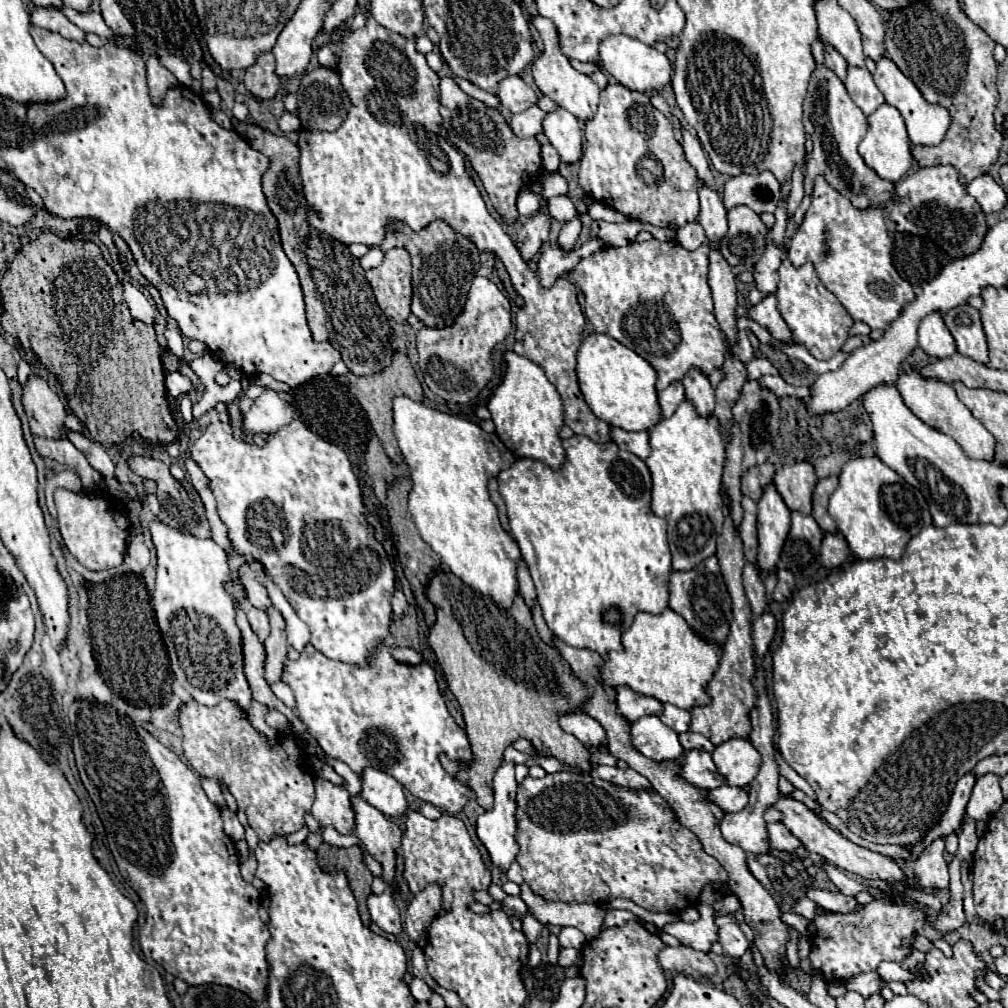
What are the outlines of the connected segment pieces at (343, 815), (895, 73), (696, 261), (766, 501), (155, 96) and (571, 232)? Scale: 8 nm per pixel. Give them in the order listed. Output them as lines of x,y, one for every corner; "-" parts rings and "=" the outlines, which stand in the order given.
316,777
316,799
312,805
312,815
320,825
330,825
338,833
348,835
354,829
354,811
350,803
350,793
342,785
330,785
330,781
=
882,57
876,63
876,71
874,71
874,83
876,87
882,91
884,99
888,105
894,105
904,121
906,121
906,129
908,129
908,137
914,145
938,145
944,139
944,133
950,125
950,115
944,107
940,105
930,105
926,103
926,99
922,97
922,93
918,91
918,87
904,77
904,73
894,65
894,61
890,61
888,57
=
656,239
644,243
630,243
626,247
604,247
602,251
582,259
570,273
572,281
582,289
586,303
584,315
592,323
592,327
600,333
608,333
642,359
650,361
650,365
658,373
656,389
662,391
666,385
674,381
682,381
682,377
692,369
702,369
702,373
710,375
714,369
720,369
724,363
726,341
712,313
712,295
708,287
708,247
702,245
696,251
686,251
678,243
660,243
=
768,485
758,501
758,571
766,577
778,563
790,529
790,511
782,497
=
150,55
146,59
146,67
148,67
148,87
150,87
150,97
154,103
160,103
164,93
170,87
178,85
178,79
160,63
160,59
156,55
=
574,217
572,221
564,223
564,227
562,227
560,235
558,235
558,247
564,249
564,251
572,251
576,247
578,235
580,235
580,219

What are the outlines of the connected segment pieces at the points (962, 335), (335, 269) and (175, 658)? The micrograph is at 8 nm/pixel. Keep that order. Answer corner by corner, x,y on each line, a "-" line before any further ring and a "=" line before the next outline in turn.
960,305
956,309
950,309
944,315
944,323
952,333
960,355
966,355
978,363
988,363
986,335
982,331
978,309
970,305
=
238,121
238,125
234,125
234,131
240,133
250,143
250,147
262,151
270,159
270,167
262,177
262,191
270,205
270,211
278,221
282,249
300,277
306,303
306,319
314,341
332,343
332,347
342,353
342,361
354,375
372,375
382,371
390,363
390,357
394,353
388,317
382,319
384,313
374,299
374,293
358,259
352,257
350,251
334,253
332,237
312,229
308,221
310,207
306,205
306,199
302,195
302,181
298,181
298,145
248,121
=
150,521
148,529
158,555
152,607
176,679
200,705
214,707
228,699
248,711
252,693
242,669
242,639
234,623
236,607
222,587
230,577
224,549
212,539
198,539
162,521

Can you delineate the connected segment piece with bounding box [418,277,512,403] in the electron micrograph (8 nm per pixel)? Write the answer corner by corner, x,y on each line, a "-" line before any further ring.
474,277
468,301
462,315
446,329
428,329
418,331
418,353
420,369
426,385
432,393
440,395
446,401
468,403
474,399
486,383
492,379
492,357
490,353
512,329
512,311
510,301
500,293
500,289
486,277

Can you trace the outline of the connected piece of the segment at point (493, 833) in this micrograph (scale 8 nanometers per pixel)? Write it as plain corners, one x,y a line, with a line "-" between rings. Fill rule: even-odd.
516,763
500,765
500,769
494,775
494,807
490,811
484,811
484,815
478,815
478,821
476,821
478,839
488,849
492,863
498,865
500,869
508,869
514,857
518,855
518,845
514,841
514,833
516,833
514,811
516,811
516,787
518,787
514,779
514,769
516,769

